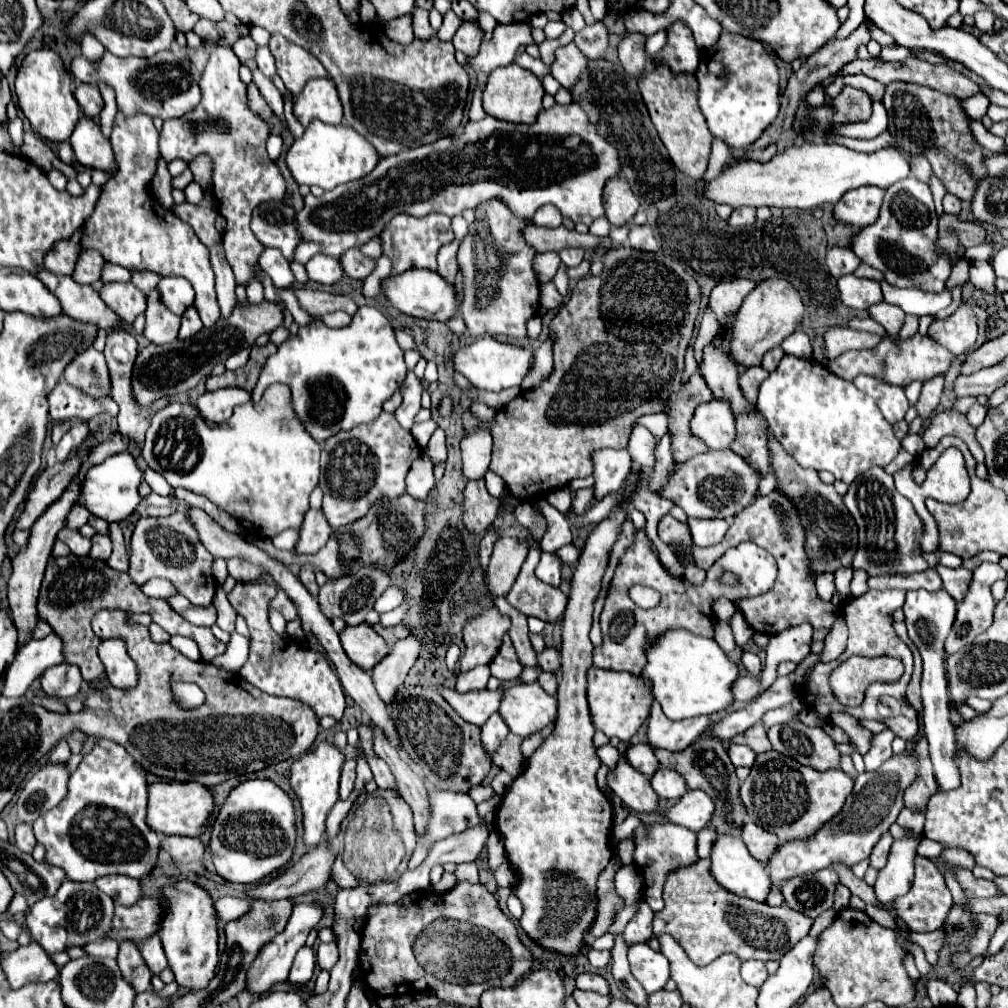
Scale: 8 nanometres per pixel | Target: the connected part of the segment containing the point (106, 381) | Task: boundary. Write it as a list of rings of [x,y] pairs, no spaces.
[[[88,348],[86,352],[78,354],[64,370],[64,380],[84,390],[84,394],[92,394],[92,398],[104,398],[108,396],[108,390],[110,390],[110,374],[106,366],[94,364],[96,352],[98,350]]]

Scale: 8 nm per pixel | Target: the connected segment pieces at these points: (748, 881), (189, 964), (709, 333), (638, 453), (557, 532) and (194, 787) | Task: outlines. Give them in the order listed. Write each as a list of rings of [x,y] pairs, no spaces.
[[[720,834],[714,844],[712,844],[712,854],[710,854],[710,872],[712,876],[716,878],[716,882],[720,886],[724,886],[726,890],[730,890],[732,894],[740,894],[744,898],[750,898],[750,900],[758,900],[758,902],[764,902],[768,890],[770,890],[770,876],[768,876],[768,870],[750,856],[748,848],[744,846],[742,838],[740,836],[730,836],[730,834]]]
[[[180,882],[174,888],[166,888],[164,900],[168,902],[168,912],[160,926],[160,940],[168,958],[168,964],[176,976],[180,988],[190,994],[196,994],[208,986],[218,964],[218,932],[216,932],[216,914],[212,898],[206,890],[198,888],[192,882]]]
[[[704,310],[704,316],[702,316],[702,324],[700,324],[700,330],[698,330],[698,338],[694,342],[694,350],[696,350],[696,360],[700,364],[702,360],[702,348],[706,344],[710,344],[710,340],[720,334],[720,328],[716,326],[716,318],[712,318],[712,310]]]
[[[636,426],[632,430],[628,452],[632,454],[636,466],[654,468],[656,466],[656,448],[658,448],[656,436],[650,434],[644,426]]]
[[[546,498],[532,502],[534,508],[538,508],[546,520],[548,520],[548,532],[544,534],[544,538],[540,540],[540,550],[542,552],[556,552],[562,546],[572,542],[572,534],[570,534],[570,524],[566,522],[564,514],[560,514],[554,506],[550,506],[546,502]]]
[[[152,782],[148,784],[148,812],[146,824],[154,832],[178,834],[178,836],[200,836],[214,810],[212,794],[198,782]]]

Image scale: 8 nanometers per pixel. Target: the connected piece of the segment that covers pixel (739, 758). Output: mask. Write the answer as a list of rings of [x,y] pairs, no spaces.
[[[728,744],[728,754],[734,766],[752,766],[756,758],[756,754],[742,744]]]

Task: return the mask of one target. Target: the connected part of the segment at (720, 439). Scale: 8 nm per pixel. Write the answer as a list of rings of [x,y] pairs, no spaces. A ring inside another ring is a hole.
[[[718,398],[698,406],[690,428],[692,434],[704,440],[712,450],[730,450],[730,444],[736,438],[732,406],[728,406],[728,402],[720,402]]]

